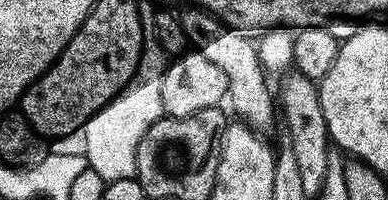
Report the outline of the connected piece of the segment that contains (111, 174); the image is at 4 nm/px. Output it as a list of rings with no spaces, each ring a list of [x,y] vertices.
[[[149,16],[142,20],[143,44],[141,60],[138,61],[137,71],[130,78],[124,89],[112,99],[104,109],[100,109],[86,122],[83,130],[85,132],[85,150],[89,169],[94,170],[102,179],[103,183],[115,182],[116,180],[130,179],[136,176],[136,148],[144,133],[163,117],[163,102],[160,100],[160,85],[163,73],[168,65],[168,56],[158,44],[152,40],[152,20]]]

